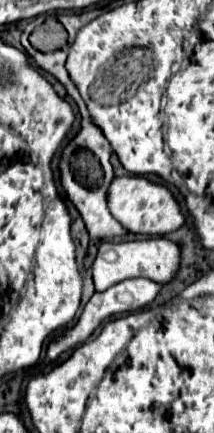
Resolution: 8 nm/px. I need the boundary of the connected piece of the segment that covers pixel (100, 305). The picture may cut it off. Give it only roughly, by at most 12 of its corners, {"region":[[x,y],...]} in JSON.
{"region":[[128,279],[94,293],[78,323],[48,347],[50,361],[88,341],[110,315],[138,311],[158,283]]}

